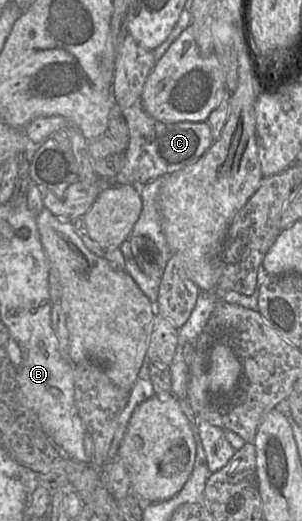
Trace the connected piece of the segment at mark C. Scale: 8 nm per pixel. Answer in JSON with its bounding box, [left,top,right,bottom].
[101,34,215,185]

